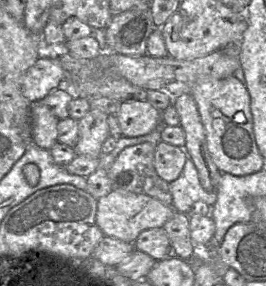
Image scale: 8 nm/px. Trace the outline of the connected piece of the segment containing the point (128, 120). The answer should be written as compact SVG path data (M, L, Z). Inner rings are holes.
M123 101L115 116L125 137L143 136L163 126L162 112L148 101Z

